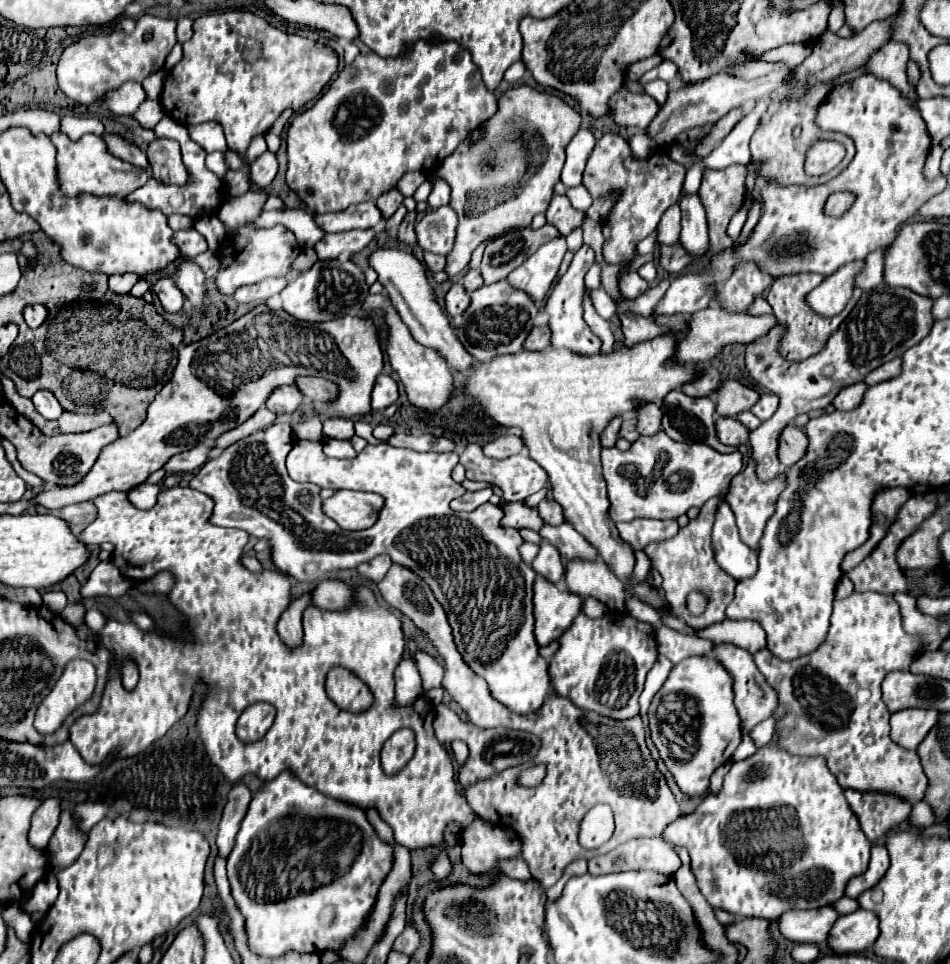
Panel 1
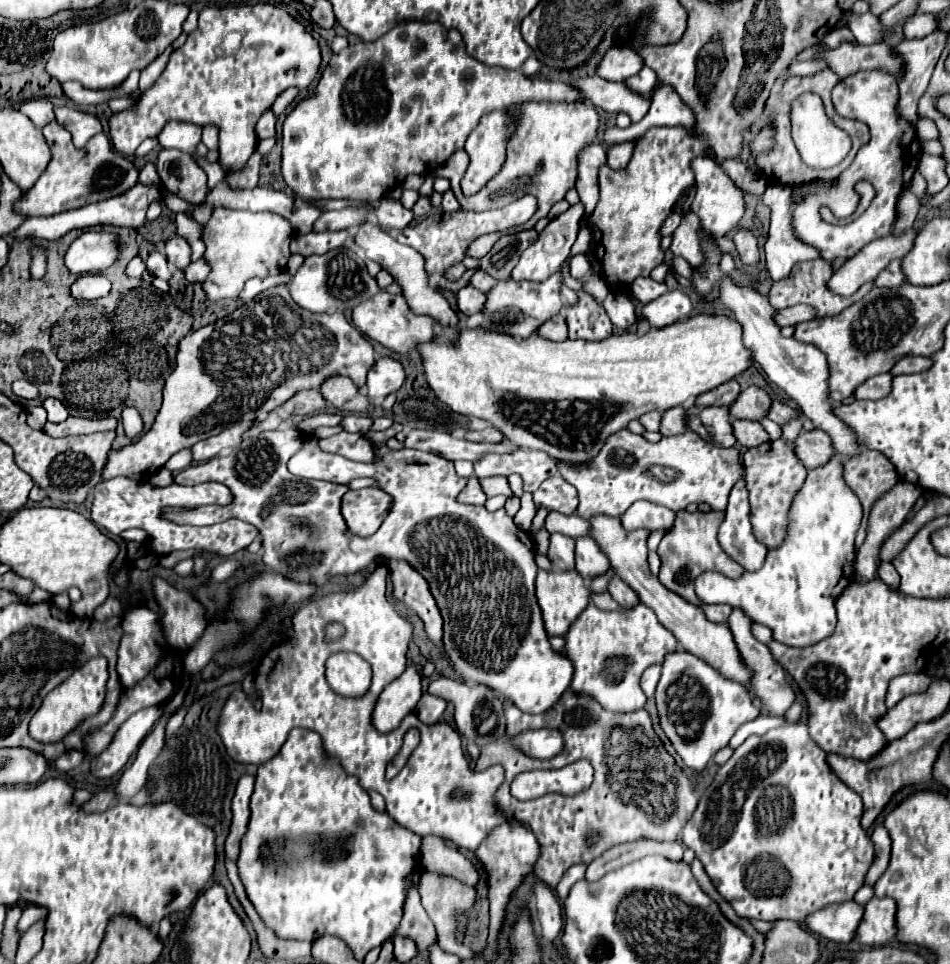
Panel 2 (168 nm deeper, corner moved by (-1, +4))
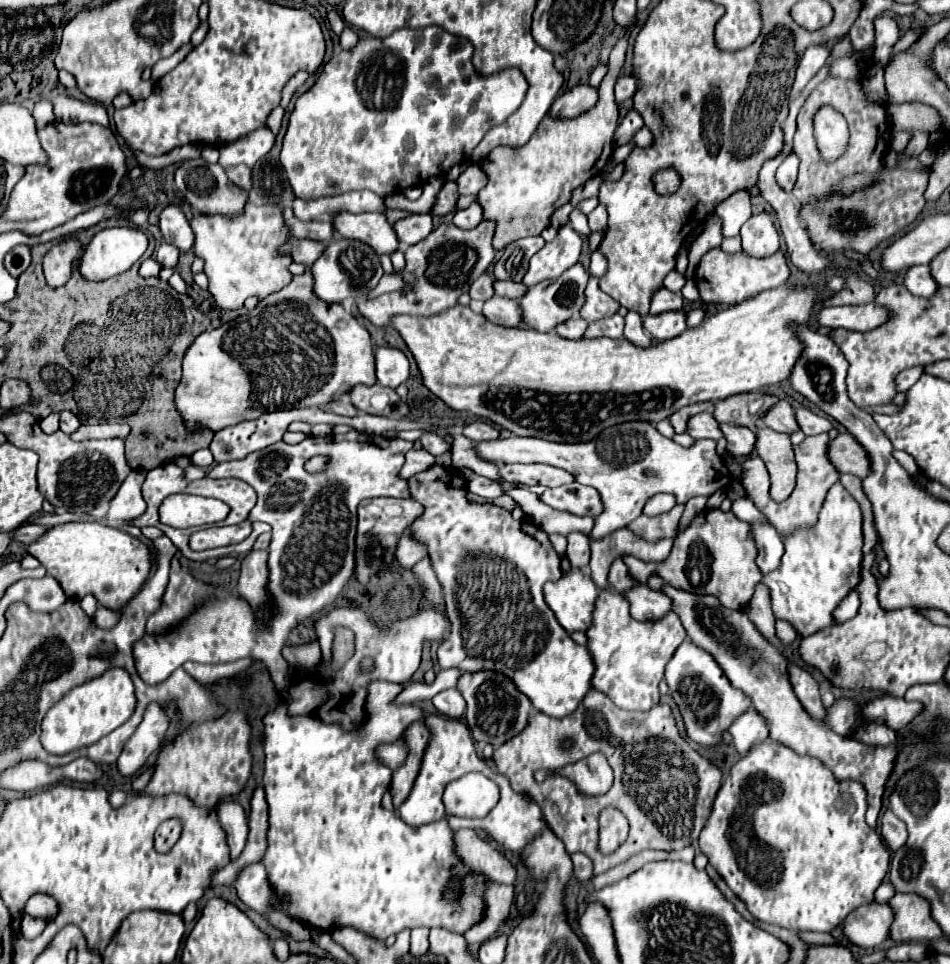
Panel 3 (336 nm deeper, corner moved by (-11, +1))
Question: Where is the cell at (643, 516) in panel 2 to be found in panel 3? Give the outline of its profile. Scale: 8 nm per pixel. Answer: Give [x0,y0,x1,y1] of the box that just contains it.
[643,494,675,516]

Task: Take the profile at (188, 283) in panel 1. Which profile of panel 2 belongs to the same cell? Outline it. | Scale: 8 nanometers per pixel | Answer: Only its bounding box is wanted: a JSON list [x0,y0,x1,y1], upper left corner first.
[165,235,191,271]

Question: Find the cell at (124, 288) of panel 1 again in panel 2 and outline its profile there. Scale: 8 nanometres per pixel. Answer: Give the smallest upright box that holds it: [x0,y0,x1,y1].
[125,255,145,279]

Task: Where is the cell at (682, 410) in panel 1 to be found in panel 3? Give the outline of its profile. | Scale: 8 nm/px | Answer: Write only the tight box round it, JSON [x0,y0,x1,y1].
[721,424,755,460]

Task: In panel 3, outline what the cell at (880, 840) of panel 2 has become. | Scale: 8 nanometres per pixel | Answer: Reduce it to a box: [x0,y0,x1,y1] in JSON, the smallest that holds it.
[881,810,907,850]

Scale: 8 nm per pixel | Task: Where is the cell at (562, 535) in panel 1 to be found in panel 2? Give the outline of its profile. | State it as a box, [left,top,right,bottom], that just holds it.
[575,537,609,581]

